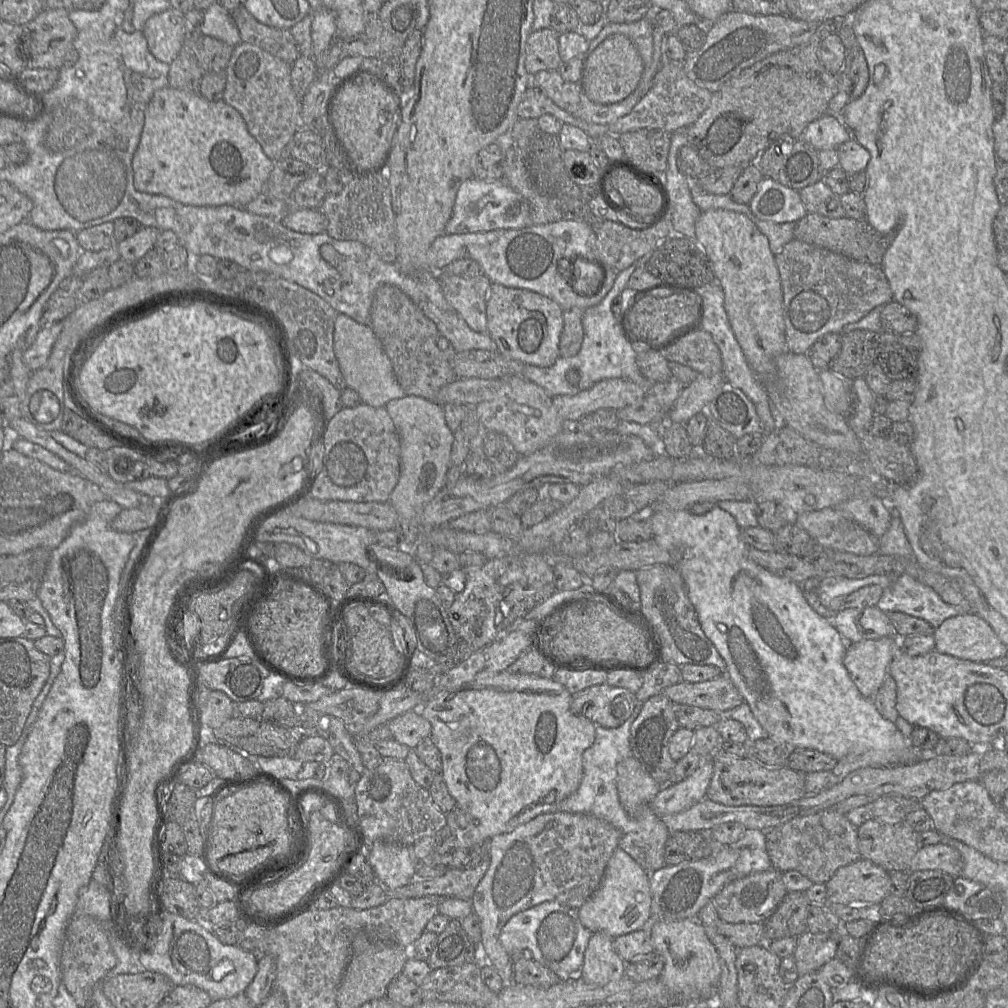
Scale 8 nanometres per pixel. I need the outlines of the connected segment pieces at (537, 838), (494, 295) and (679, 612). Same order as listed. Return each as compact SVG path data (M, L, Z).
M555 811L491 838L490 864L471 902L481 922L479 952L505 983L512 983L514 968L499 941L504 925L513 915L546 901L579 909L600 885L621 836L617 828L595 816Z
M492 283L486 304L487 331L498 351L520 365L549 367L559 357L563 309L537 292Z
M653 565L637 570L636 577L641 598L640 610L657 637L663 662L676 665L714 665L722 674L726 674L726 662L702 630L677 568L669 565Z

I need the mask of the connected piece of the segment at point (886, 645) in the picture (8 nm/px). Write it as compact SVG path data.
M886 636L848 643L843 664L864 697L873 698L881 687L888 674L897 640L897 637Z

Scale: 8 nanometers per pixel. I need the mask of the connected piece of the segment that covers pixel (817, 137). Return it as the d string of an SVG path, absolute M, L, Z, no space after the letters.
M824 114L810 123L802 134L802 139L815 150L837 149L852 138L840 116Z

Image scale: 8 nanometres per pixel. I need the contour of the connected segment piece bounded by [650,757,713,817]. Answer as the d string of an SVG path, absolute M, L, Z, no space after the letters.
M713 757L684 780L664 785L651 801L651 810L658 817L662 817L689 809L706 798L712 775Z

